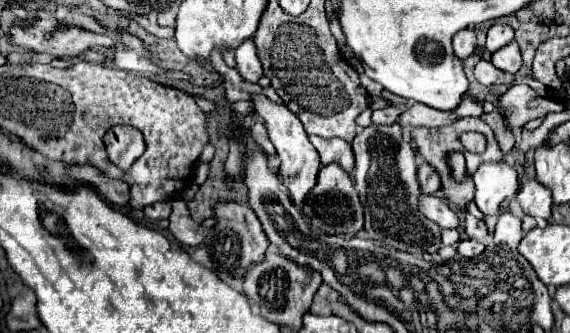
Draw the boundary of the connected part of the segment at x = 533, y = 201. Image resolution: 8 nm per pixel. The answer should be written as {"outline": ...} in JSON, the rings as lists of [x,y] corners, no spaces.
{"outline":[[[526,180],[520,184],[520,190],[516,194],[516,200],[524,214],[548,220],[552,214],[552,196],[550,190],[546,190],[536,180]]]}

